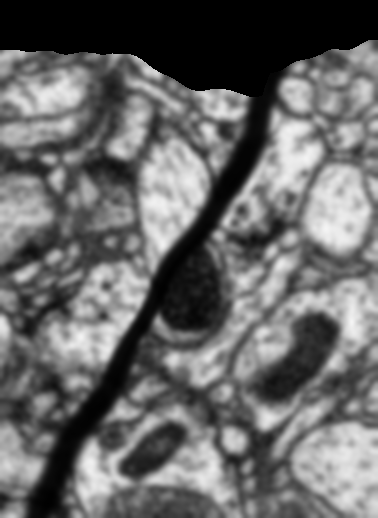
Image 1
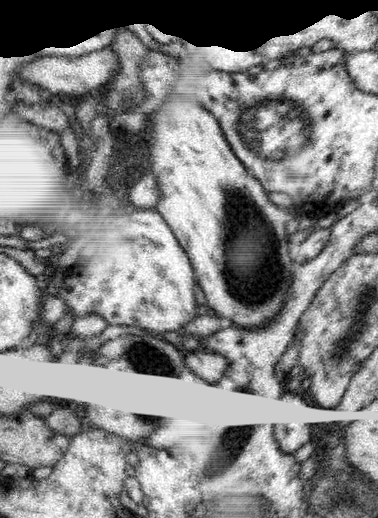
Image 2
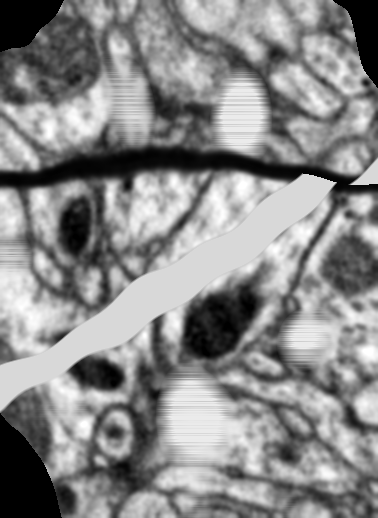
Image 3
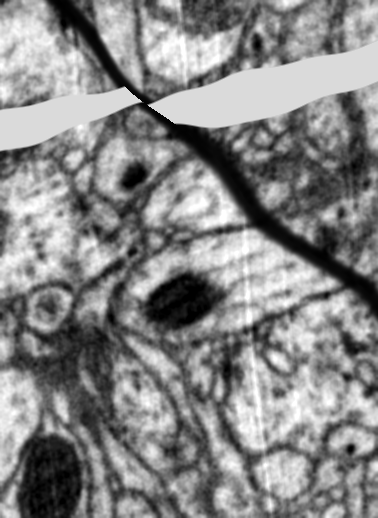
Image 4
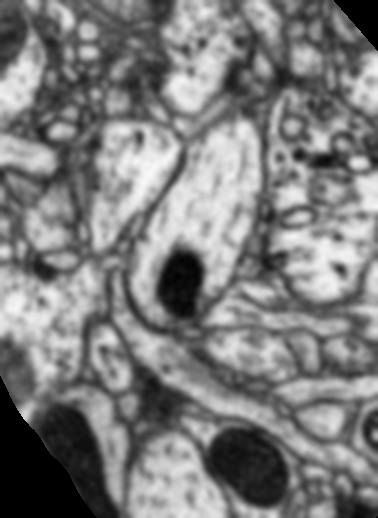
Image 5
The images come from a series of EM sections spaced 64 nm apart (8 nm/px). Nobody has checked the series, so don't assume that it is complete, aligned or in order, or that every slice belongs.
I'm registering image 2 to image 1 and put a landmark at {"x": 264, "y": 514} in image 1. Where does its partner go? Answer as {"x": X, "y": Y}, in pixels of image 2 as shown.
{"x": 316, "y": 497}

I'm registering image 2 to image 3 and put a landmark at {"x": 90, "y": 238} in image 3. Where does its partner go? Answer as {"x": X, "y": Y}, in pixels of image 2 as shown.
{"x": 167, "y": 350}

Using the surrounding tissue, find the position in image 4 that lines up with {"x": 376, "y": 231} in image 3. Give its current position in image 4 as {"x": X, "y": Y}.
{"x": 377, "y": 326}

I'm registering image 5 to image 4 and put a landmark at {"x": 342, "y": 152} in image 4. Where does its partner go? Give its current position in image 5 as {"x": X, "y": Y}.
{"x": 155, "y": 7}

